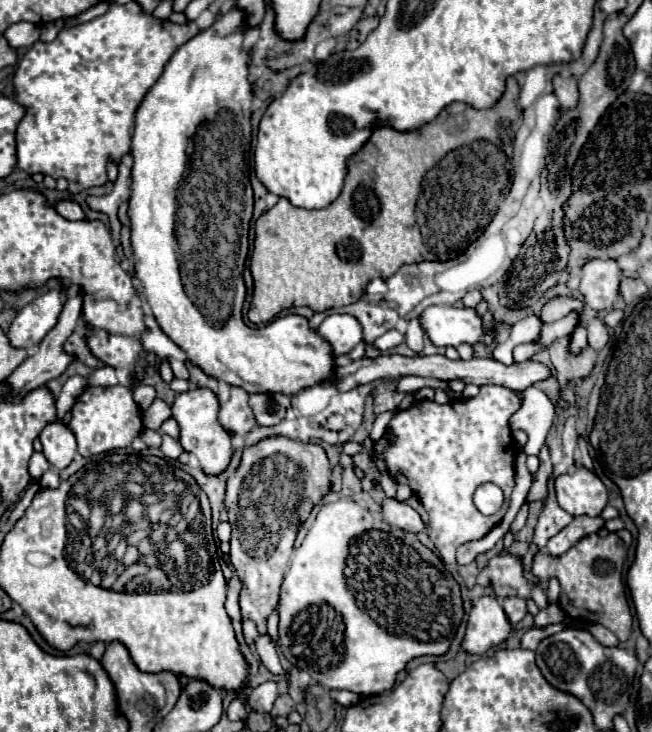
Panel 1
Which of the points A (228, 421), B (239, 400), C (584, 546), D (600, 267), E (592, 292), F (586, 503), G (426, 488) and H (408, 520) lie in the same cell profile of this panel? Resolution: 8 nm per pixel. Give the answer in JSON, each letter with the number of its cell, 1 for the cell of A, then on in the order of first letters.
{"A":1,"B":1,"C":2,"D":3,"E":3,"F":4,"G":5,"H":6}

